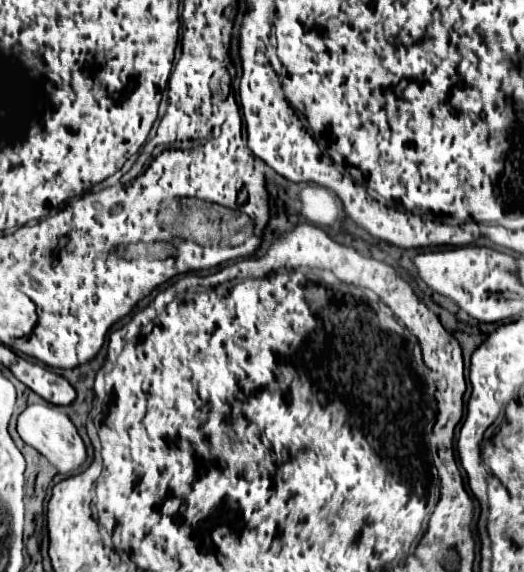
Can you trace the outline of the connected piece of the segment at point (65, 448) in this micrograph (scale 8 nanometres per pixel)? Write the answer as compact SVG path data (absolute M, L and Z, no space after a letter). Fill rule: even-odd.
M28 405L18 417L18 433L24 443L40 451L60 473L70 473L86 461L86 445L72 421L52 405Z

